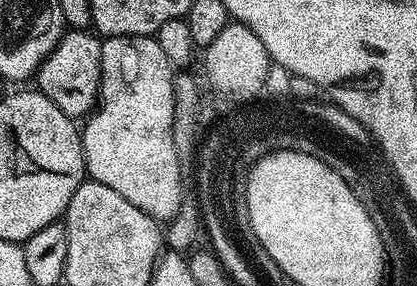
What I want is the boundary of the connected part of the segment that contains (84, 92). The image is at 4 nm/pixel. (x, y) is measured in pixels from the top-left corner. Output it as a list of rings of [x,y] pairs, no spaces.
[[[73,28],[62,34],[59,44],[46,56],[35,75],[36,89],[47,96],[59,112],[74,120],[84,119],[96,107],[101,92],[102,39],[89,32],[85,28]]]

